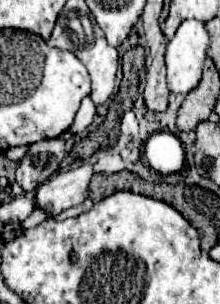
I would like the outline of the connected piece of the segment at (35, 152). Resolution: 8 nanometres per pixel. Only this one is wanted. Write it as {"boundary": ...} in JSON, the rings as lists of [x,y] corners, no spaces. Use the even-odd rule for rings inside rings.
{"boundary":[[[62,138],[38,140],[28,146],[26,156],[18,162],[16,182],[22,186],[24,192],[32,192],[60,170],[64,158],[66,148]]]}

